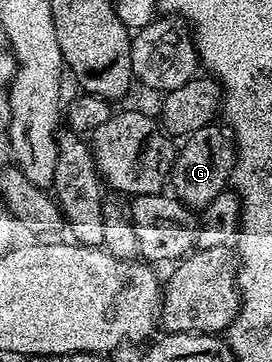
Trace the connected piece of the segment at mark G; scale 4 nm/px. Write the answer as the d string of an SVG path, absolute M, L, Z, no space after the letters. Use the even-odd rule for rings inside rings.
M217 124L201 127L184 139L183 148L174 155L173 168L170 172L174 195L186 207L203 210L223 191L226 191L236 160L236 143L232 135Z

